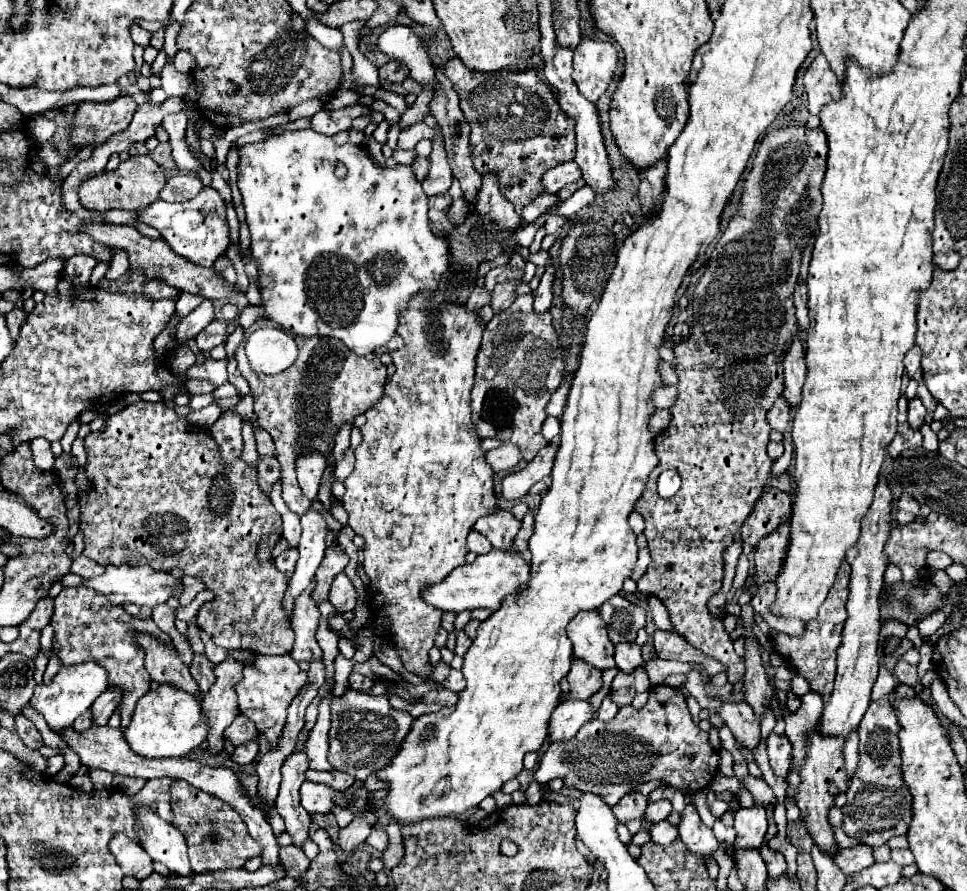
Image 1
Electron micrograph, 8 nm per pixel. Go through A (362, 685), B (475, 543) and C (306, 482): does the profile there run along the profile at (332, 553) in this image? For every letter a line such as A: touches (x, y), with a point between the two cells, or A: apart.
A: apart
B: apart
C: apart

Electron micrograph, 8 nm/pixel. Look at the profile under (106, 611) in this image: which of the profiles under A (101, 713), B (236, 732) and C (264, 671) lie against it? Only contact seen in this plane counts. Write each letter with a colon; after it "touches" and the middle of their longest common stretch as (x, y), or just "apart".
A: touches (122, 693)
B: apart
C: apart

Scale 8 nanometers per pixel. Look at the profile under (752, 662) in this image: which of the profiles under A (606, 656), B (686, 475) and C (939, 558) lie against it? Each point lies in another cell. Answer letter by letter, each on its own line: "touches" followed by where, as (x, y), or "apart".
A: apart
B: touches (745, 669)
C: apart

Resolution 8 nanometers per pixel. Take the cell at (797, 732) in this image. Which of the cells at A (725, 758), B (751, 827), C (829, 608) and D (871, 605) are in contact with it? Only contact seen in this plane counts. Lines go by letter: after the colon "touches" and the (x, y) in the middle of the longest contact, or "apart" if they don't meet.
A: apart
B: apart
C: touches (818, 693)
D: touches (821, 712)

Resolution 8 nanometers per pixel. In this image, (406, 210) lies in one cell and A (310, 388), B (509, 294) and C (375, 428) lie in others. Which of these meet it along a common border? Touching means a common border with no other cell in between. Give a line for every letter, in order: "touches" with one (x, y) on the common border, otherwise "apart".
A: touches (335, 338)
B: apart
C: touches (408, 304)

